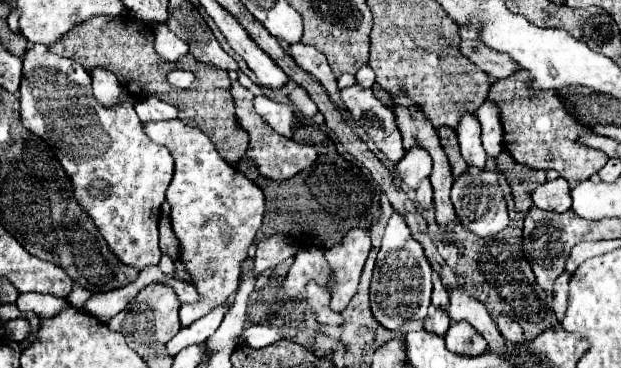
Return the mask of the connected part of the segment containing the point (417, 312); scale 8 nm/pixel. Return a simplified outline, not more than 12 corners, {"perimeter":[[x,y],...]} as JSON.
{"perimeter":[[393,213],[371,281],[387,329],[425,319],[431,273]]}

